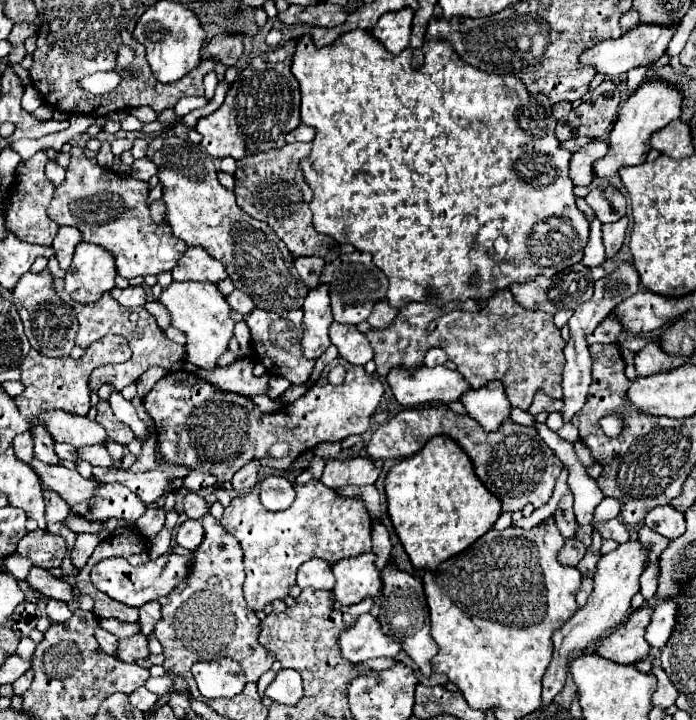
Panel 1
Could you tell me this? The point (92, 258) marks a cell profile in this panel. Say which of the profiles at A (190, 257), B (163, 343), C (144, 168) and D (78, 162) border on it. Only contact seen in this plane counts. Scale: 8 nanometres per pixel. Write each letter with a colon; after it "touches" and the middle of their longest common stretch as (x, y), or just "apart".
A: apart
B: touches (78, 301)
C: apart
D: touches (106, 250)

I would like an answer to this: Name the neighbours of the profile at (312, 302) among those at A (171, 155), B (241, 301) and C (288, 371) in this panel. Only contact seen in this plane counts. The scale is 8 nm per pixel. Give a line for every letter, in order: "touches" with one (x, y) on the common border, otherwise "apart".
A: touches (305, 298)
B: apart
C: touches (301, 338)

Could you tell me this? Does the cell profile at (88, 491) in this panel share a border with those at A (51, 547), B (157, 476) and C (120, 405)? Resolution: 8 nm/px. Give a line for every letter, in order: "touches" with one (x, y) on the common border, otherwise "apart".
A: apart
B: touches (97, 480)
C: apart

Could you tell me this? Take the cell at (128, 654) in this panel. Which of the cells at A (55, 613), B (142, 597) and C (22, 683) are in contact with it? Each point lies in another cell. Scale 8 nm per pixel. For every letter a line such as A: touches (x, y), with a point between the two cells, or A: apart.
A: apart
B: apart
C: apart

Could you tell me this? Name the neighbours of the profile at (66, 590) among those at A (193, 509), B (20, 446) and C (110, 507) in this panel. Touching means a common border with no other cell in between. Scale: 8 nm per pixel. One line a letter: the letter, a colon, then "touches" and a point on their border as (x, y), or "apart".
A: apart
B: apart
C: apart

